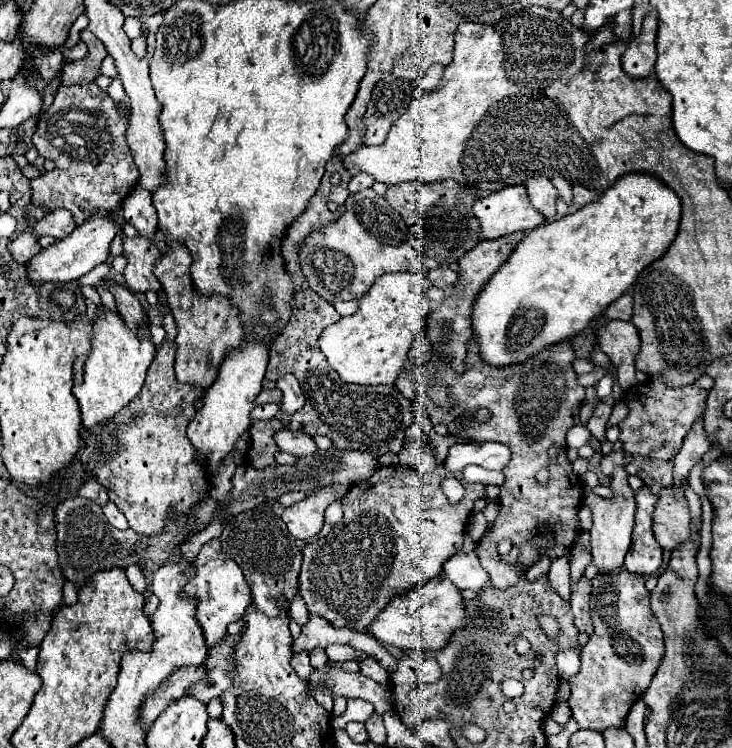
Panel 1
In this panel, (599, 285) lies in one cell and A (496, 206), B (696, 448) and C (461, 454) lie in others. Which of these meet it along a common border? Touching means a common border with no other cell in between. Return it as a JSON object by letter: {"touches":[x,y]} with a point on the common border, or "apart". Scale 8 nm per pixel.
{"A":{"touches":[537,226]},"B":"apart","C":"apart"}

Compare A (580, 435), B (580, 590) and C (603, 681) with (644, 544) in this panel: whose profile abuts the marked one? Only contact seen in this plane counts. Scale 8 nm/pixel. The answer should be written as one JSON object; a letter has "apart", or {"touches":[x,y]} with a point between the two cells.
{"A":"apart","B":"apart","C":{"touches":[633,572]}}

